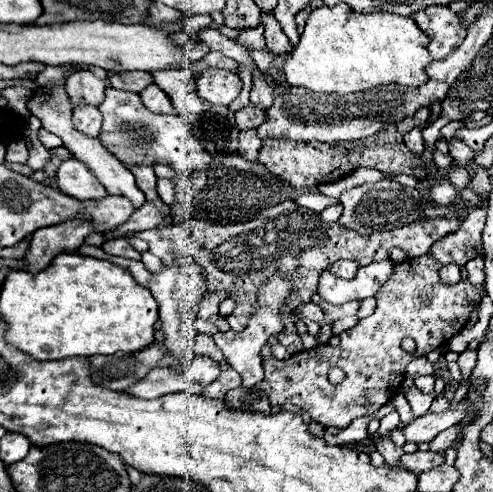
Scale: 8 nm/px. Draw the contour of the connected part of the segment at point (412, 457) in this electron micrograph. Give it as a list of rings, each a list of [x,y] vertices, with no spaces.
[[[416,450],[414,454],[404,454],[400,458],[400,466],[414,472],[416,476],[422,474],[424,470],[430,470],[434,466],[440,466],[444,462],[444,454],[436,454],[436,452],[420,452]]]

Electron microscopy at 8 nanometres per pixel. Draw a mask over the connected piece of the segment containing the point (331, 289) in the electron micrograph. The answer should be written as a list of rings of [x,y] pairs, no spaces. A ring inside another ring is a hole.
[[[382,260],[382,262],[374,262],[370,266],[360,267],[356,278],[352,280],[344,280],[334,276],[332,272],[322,272],[320,276],[320,288],[318,294],[322,296],[322,300],[340,306],[352,300],[364,300],[374,296],[384,284],[386,280],[394,274],[394,260]]]

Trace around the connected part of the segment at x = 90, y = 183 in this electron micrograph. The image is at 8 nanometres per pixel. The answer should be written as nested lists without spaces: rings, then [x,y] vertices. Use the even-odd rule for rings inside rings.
[[[78,158],[64,160],[56,170],[58,188],[76,200],[98,200],[106,196],[104,186],[92,170]]]

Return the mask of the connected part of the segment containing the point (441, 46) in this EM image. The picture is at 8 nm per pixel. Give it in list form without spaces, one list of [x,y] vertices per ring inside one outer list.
[[[448,6],[424,8],[424,12],[416,12],[412,18],[430,38],[428,52],[432,60],[444,60],[462,44],[466,36],[464,28],[460,28],[460,22],[456,20],[456,14]]]

